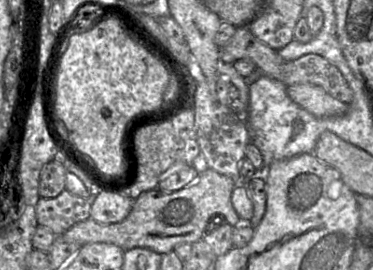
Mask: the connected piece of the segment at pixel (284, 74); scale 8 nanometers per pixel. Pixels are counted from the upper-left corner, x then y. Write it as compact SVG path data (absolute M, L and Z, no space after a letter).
M248 26L236 27L236 32L228 43L220 48L220 60L224 64L233 64L238 60L250 60L256 68L270 78L291 86L297 84L311 84L320 86L335 99L350 104L353 100L353 91L339 69L324 57L318 54L306 54L292 61L284 60L278 51L258 40Z

